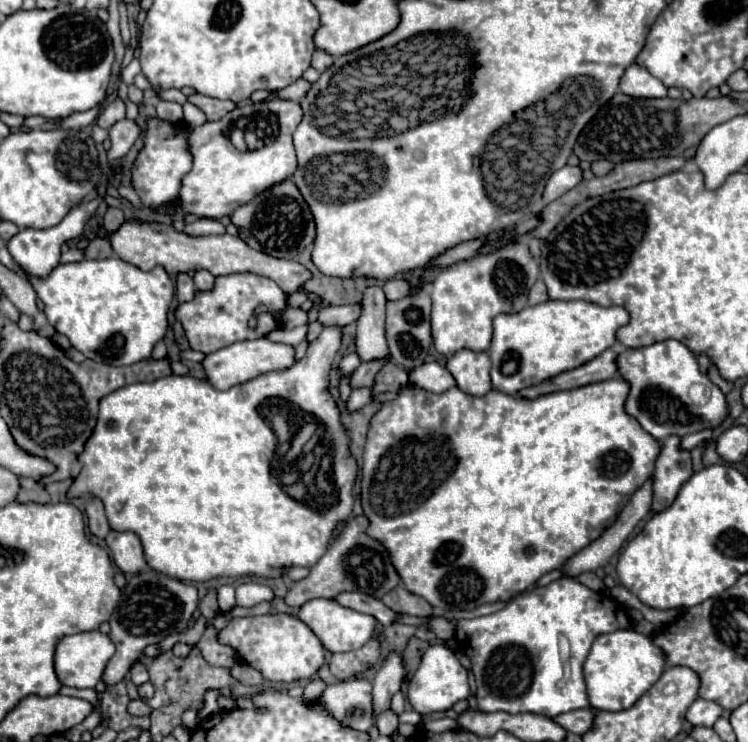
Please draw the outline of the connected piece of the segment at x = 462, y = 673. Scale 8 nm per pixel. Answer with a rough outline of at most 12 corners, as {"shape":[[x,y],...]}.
{"shape":[[439,643],[423,655],[407,697],[421,715],[471,695],[467,671]]}

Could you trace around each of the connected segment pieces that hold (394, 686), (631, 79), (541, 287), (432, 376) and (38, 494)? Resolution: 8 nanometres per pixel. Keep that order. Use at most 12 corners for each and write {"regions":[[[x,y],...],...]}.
{"regions":[[[393,651],[373,679],[375,715],[391,705],[405,677],[403,655]],[[637,63],[619,89],[629,97],[667,97],[667,87]],[[539,279],[529,291],[529,305],[547,301],[547,287]],[[435,361],[411,371],[413,385],[443,393],[455,385],[451,373]],[[21,477],[17,501],[49,503],[41,483]]]}

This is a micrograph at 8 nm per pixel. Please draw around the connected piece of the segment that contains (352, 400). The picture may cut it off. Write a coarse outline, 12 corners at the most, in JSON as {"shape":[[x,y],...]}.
{"shape":[[369,387],[351,391],[347,407],[359,411],[373,397]]}

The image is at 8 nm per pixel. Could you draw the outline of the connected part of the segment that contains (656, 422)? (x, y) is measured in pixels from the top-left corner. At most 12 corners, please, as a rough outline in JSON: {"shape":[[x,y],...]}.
{"shape":[[667,339],[621,353],[627,413],[659,441],[715,429],[725,393]]}

